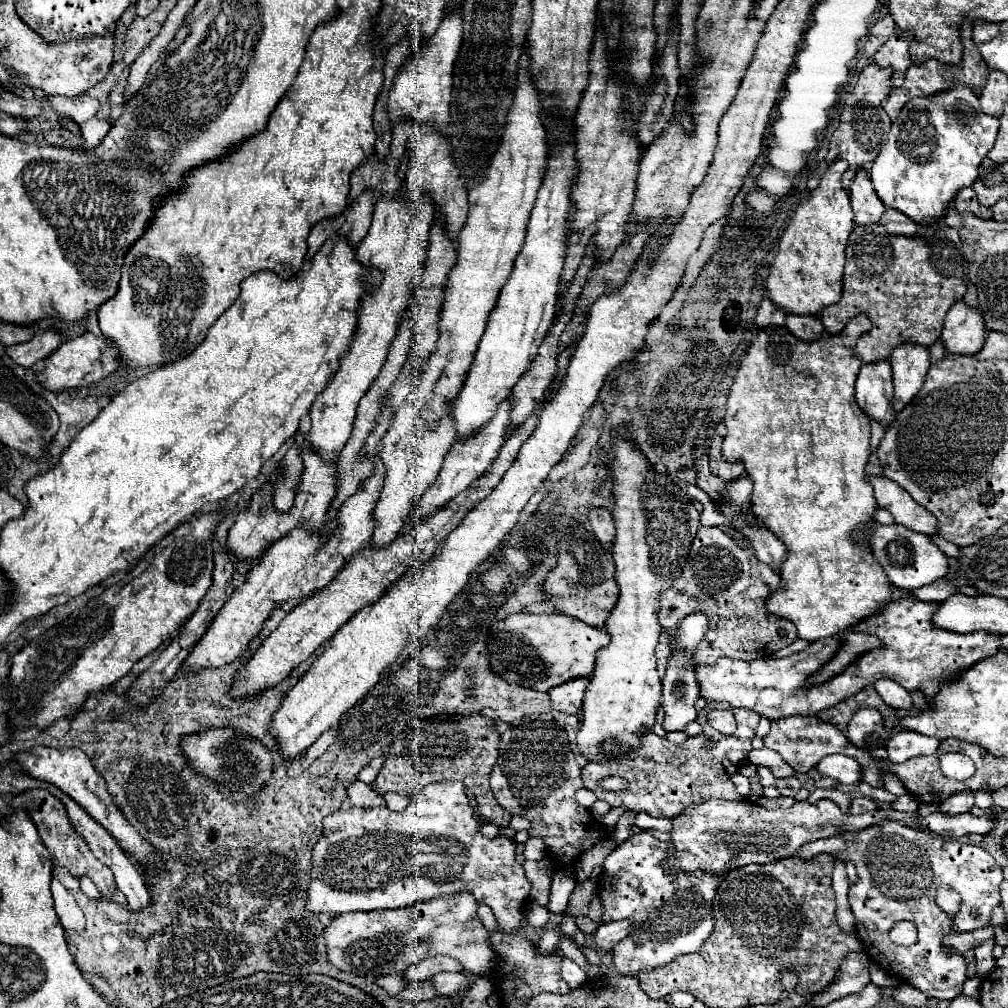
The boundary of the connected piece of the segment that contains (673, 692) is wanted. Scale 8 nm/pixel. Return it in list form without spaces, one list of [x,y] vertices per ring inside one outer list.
[[[692,611],[692,615],[686,615],[680,621],[676,635],[672,635],[670,639],[670,661],[668,671],[662,680],[661,697],[661,705],[666,713],[662,725],[666,731],[682,731],[690,721],[696,719],[694,703],[700,697],[700,685],[696,683],[696,661],[692,659],[692,653],[696,653],[706,631],[708,631],[708,617],[704,617],[702,611]]]

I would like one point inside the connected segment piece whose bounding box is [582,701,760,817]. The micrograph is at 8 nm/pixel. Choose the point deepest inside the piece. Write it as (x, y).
(663, 778)

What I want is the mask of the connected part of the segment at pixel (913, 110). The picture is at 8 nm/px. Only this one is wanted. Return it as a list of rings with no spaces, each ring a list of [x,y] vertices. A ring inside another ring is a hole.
[[[954,85],[948,91],[938,91],[928,97],[914,97],[902,107],[898,119],[892,123],[890,137],[880,155],[870,165],[872,185],[886,207],[898,209],[918,223],[934,221],[944,215],[954,195],[962,187],[970,187],[978,177],[978,167],[986,153],[992,149],[998,135],[998,119],[980,111],[978,97],[964,85]]]

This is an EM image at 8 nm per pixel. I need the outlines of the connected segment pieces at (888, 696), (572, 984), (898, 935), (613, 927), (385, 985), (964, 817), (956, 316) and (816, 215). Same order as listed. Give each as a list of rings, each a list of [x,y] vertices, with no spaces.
[[[876,681],[874,687],[880,693],[880,697],[886,701],[886,705],[894,709],[910,709],[912,705],[910,693],[904,691],[904,687],[900,687],[896,681]]]
[[[562,957],[560,969],[562,969],[562,977],[570,989],[578,989],[586,981],[586,973],[568,957]]]
[[[899,921],[892,927],[889,936],[896,944],[910,946],[917,941],[917,930],[912,922]]]
[[[614,921],[608,925],[600,925],[594,933],[594,943],[602,951],[612,951],[612,947],[628,937],[636,927],[630,921]]]
[[[384,975],[384,977],[378,977],[376,979],[376,985],[380,987],[380,989],[384,989],[390,997],[396,997],[406,985],[400,981],[400,977],[398,975]]]
[[[934,811],[926,817],[916,815],[918,823],[922,823],[924,827],[928,827],[930,831],[942,835],[942,837],[962,837],[968,833],[980,833],[986,835],[988,831],[994,829],[992,819],[990,817],[974,817],[972,813],[960,813],[960,815],[948,815],[948,813],[940,813]]]
[[[964,299],[956,301],[944,319],[940,339],[950,353],[974,355],[982,349],[986,339],[984,315],[980,315],[980,309],[970,307]]]
[[[838,159],[828,167],[820,185],[810,191],[808,201],[798,205],[792,221],[778,241],[778,255],[772,261],[766,287],[768,297],[788,313],[818,315],[826,305],[836,303],[842,295],[844,249],[854,227],[850,195],[842,187],[840,179],[846,167],[848,163],[844,159]]]

